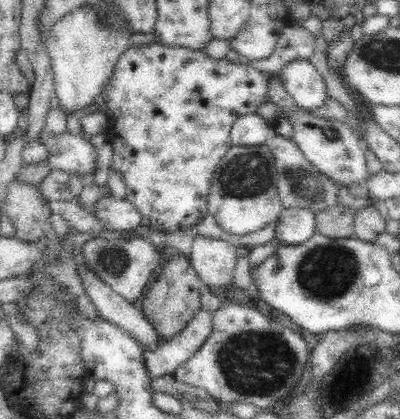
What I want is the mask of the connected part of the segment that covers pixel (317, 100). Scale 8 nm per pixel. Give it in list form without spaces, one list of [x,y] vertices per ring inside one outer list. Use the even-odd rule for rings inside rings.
[[[310,59],[291,60],[278,75],[298,108],[311,113],[326,102],[326,83]]]

